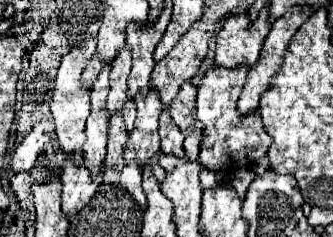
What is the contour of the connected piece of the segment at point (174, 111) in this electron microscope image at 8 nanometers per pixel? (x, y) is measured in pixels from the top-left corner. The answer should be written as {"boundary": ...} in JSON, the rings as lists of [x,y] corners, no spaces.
{"boundary":[[[186,81],[174,101],[168,105],[168,113],[172,121],[178,125],[178,129],[184,135],[184,153],[190,161],[198,159],[200,153],[200,141],[202,141],[202,125],[196,119],[196,87]]]}

